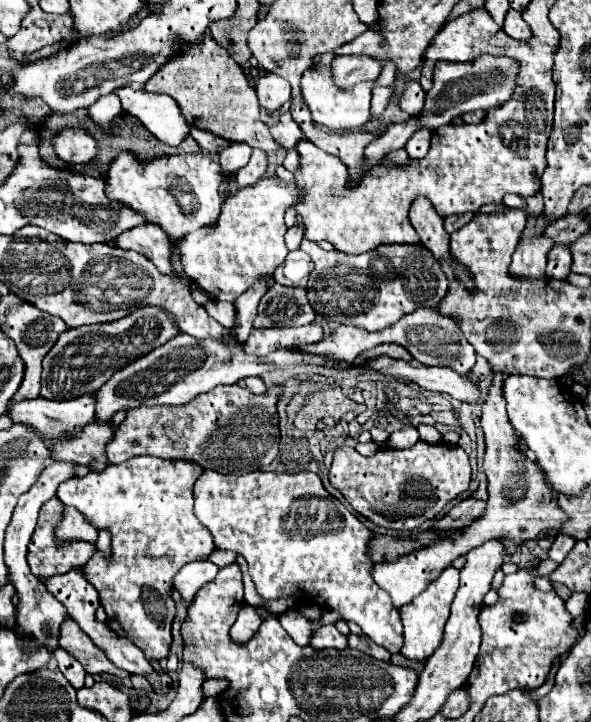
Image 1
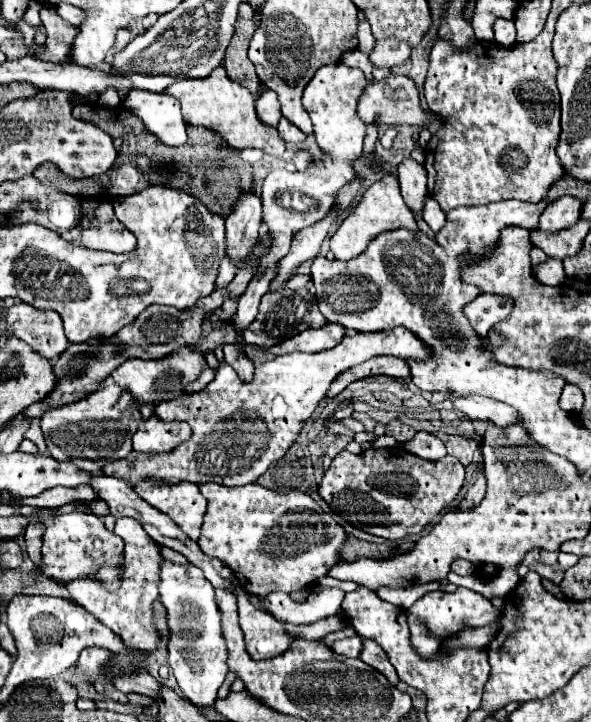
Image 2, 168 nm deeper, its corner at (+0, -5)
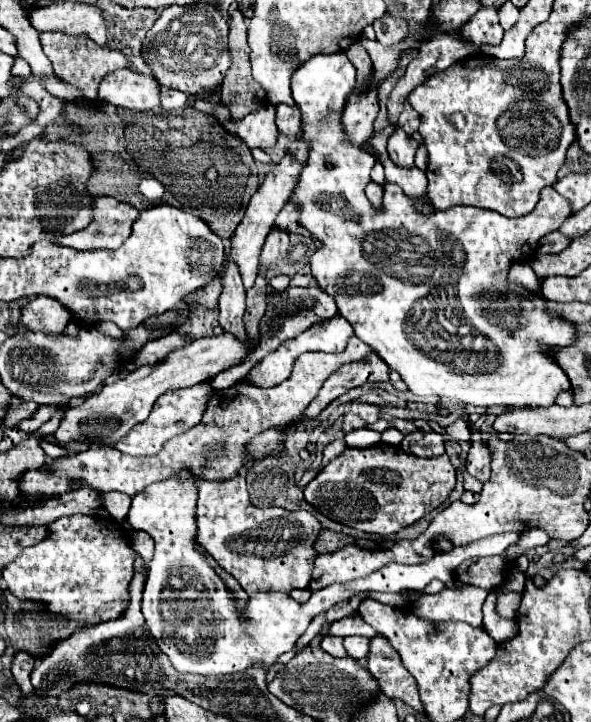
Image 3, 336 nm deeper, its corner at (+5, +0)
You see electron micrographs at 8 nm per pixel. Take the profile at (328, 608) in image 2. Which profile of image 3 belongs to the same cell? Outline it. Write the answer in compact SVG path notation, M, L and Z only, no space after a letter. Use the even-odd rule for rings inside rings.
M179 474L167 482L149 484L133 496L127 522L133 530L145 530L155 540L155 556L149 562L141 606L147 630L179 672L223 676L245 670L257 662L267 668L279 654L293 650L293 644L307 630L311 618L351 598L355 592L349 588L349 582L333 584L312 593L303 604L285 592L259 592L249 596L247 610L237 610L221 578L195 552L197 486L197 478ZM203 614L205 622L201 620ZM193 616L199 616L205 632L193 624Z

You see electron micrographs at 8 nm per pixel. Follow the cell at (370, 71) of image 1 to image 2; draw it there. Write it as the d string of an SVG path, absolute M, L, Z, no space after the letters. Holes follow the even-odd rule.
M380 39L374 47L374 51L370 53L370 61L376 67L394 67L394 65L402 65L408 57L410 57L410 45L406 41L400 39Z

